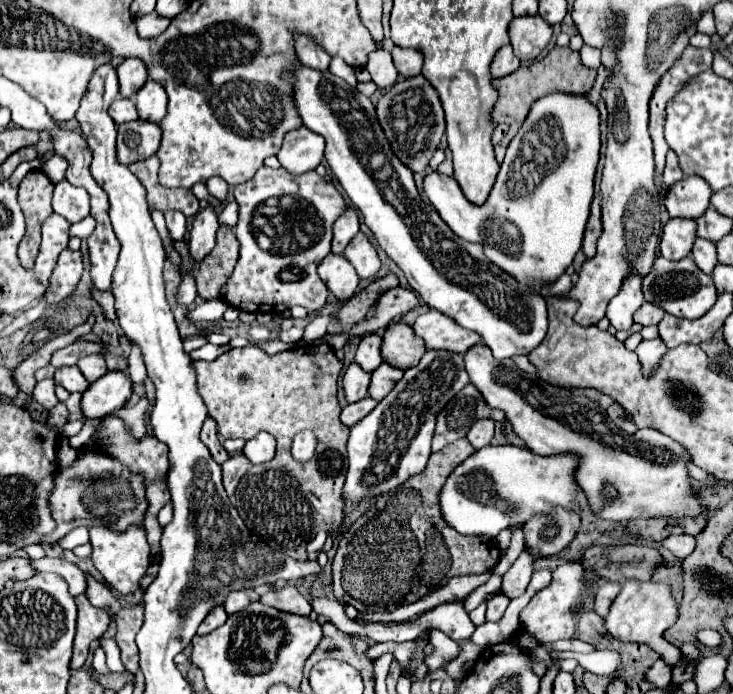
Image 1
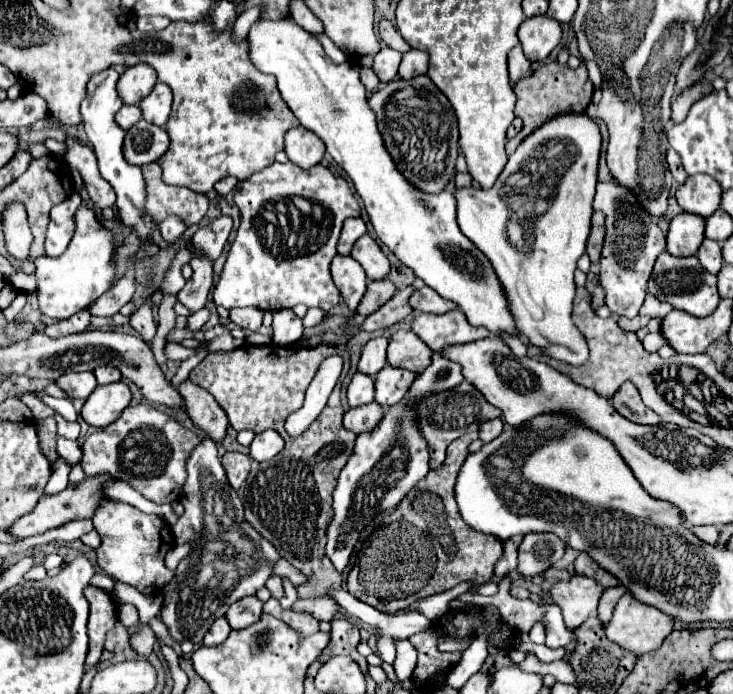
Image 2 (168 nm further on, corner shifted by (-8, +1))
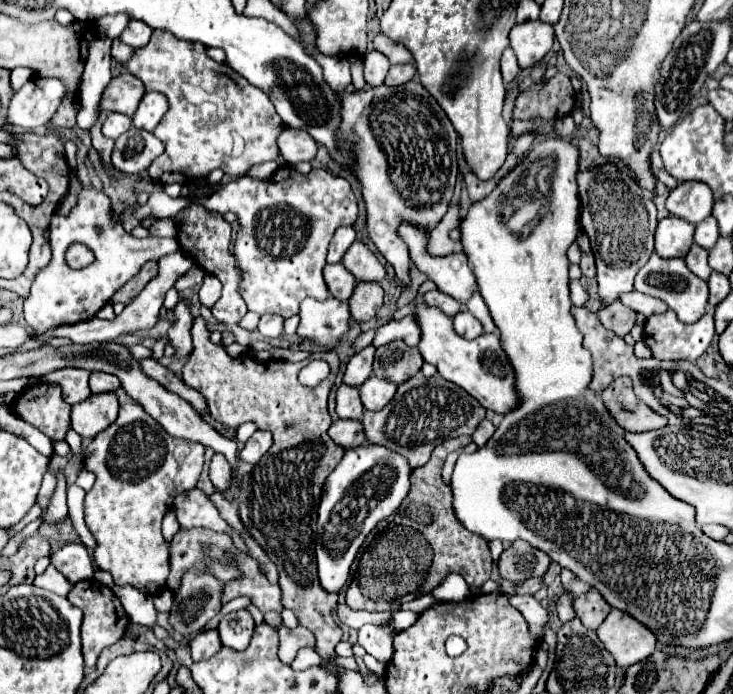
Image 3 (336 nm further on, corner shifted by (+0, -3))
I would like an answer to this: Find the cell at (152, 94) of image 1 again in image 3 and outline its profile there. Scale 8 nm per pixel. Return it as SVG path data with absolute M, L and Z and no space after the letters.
M157 91L145 93L145 97L141 99L135 115L133 115L133 125L137 129L145 129L145 131L153 131L157 127L157 123L161 121L161 117L167 111L167 97L163 97Z

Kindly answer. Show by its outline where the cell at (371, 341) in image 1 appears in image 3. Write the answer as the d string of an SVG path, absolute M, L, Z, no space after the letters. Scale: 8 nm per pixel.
M369 345L369 347L361 349L359 353L355 353L351 357L351 361L347 363L347 371L345 371L343 383L359 387L367 377L371 377L371 371L373 371L373 355L375 355L375 347L373 345Z

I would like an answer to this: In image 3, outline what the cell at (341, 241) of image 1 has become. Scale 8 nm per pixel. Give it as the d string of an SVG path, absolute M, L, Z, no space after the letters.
M339 227L331 239L329 245L329 255L327 255L327 263L339 263L341 257L345 255L345 251L351 247L351 243L355 241L355 231L353 227Z

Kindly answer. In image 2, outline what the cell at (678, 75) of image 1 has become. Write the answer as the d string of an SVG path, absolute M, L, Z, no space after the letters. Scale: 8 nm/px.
M695 85L695 87L691 87L691 89L683 91L683 93L675 99L675 103L671 105L671 109L673 109L671 119L673 119L675 123L681 123L681 121L687 117L689 107L691 107L697 99L701 99L701 97L709 95L709 93L711 93L711 89L713 89L711 85Z

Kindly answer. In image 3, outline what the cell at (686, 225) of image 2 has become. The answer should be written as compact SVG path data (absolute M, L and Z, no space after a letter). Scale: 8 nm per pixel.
M665 217L657 225L655 233L655 253L663 259L685 257L693 245L695 225L679 217Z

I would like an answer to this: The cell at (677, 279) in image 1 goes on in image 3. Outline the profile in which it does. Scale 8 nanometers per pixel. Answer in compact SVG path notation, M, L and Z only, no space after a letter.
M653 253L651 259L645 263L645 267L639 269L635 277L635 291L665 301L667 307L675 311L683 323L695 323L697 319L701 319L709 297L707 281L701 281L695 273L691 273L683 259L661 259L657 253Z

